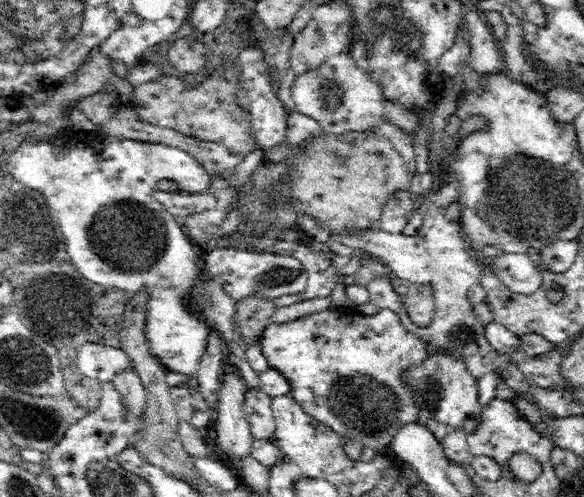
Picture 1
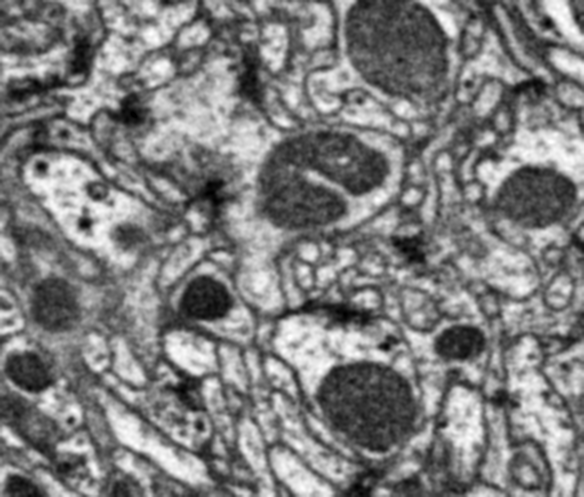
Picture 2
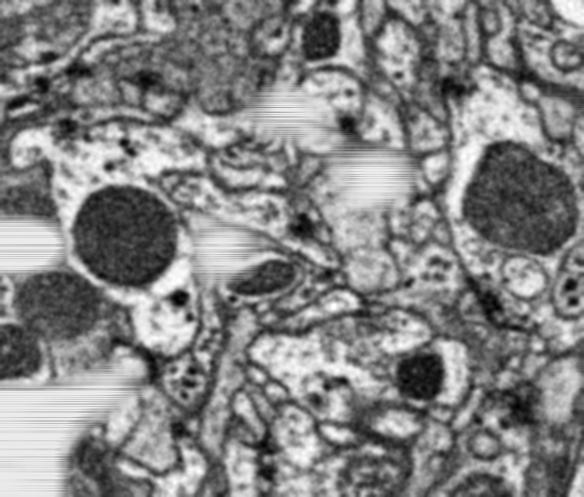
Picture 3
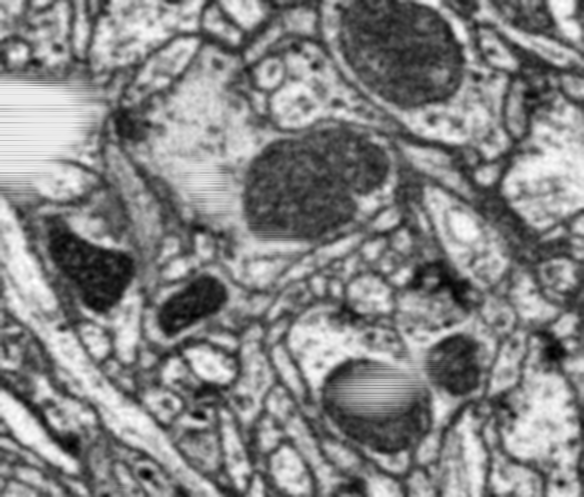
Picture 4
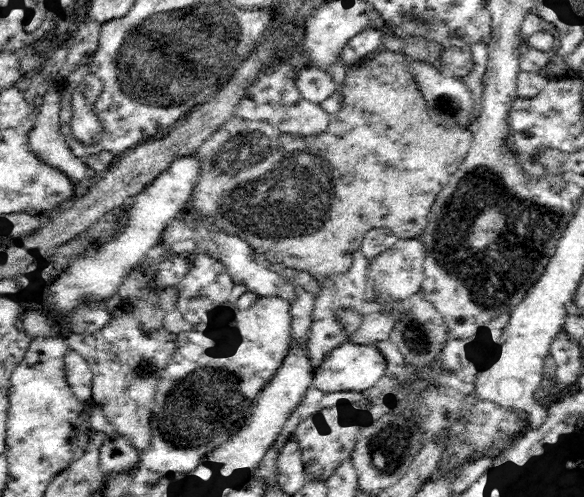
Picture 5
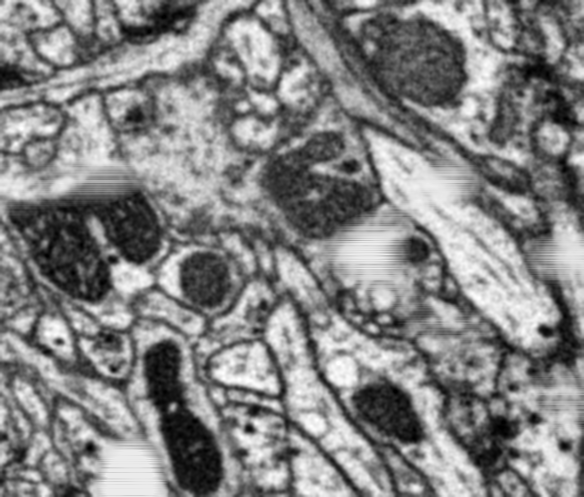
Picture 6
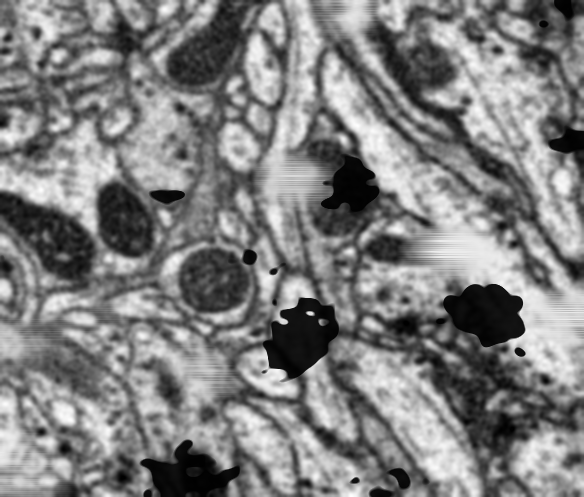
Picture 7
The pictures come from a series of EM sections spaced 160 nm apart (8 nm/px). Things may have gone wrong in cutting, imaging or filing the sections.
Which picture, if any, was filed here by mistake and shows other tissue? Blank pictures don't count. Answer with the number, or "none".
none

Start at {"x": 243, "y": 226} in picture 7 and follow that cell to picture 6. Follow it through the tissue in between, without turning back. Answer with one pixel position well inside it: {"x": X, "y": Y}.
{"x": 231, "y": 241}

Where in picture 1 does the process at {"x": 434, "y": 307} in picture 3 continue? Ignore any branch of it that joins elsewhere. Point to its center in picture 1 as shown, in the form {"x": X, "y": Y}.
{"x": 436, "y": 256}

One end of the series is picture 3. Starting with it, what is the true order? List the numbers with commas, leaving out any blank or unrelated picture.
3, 1, 2, 4, 5, 6, 7

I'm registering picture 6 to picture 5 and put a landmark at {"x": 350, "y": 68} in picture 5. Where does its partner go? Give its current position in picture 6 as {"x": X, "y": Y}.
{"x": 233, "y": 68}

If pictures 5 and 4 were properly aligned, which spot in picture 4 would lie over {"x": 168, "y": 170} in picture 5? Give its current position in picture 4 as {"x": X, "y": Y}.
{"x": 415, "y": 170}

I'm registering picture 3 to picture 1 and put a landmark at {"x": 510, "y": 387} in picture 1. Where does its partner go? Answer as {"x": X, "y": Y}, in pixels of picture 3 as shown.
{"x": 510, "y": 387}

